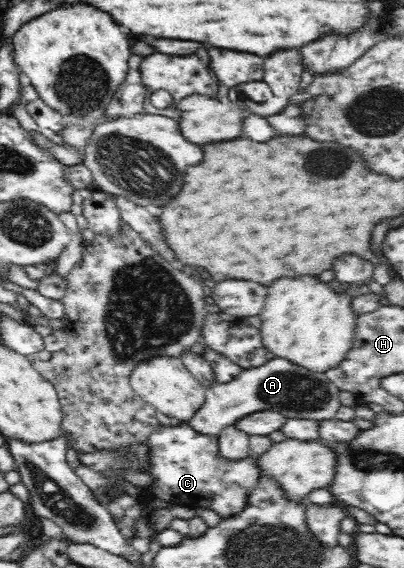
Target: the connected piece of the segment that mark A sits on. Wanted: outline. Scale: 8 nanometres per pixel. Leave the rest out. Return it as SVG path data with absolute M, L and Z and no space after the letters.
M275 357L257 368L242 369L242 372L235 379L226 384L212 383L208 386L205 392L204 404L196 411L196 414L189 422L200 433L219 435L224 427L259 410L280 411L286 417L332 419L335 410L342 405L338 396L339 392L339 388L336 388L336 385L328 380L324 371L313 371L286 358Z

